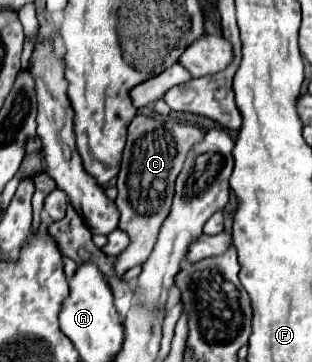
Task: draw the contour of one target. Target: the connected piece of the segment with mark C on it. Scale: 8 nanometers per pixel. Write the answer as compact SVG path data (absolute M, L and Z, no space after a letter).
M135 115L129 125L127 145L123 153L121 171L117 177L117 209L121 213L119 229L127 231L131 245L117 257L117 273L125 273L135 265L143 265L157 243L159 227L169 215L171 201L175 195L175 179L183 169L187 151L199 141L203 141L205 131L191 123L181 123L173 119L159 119L159 115Z

